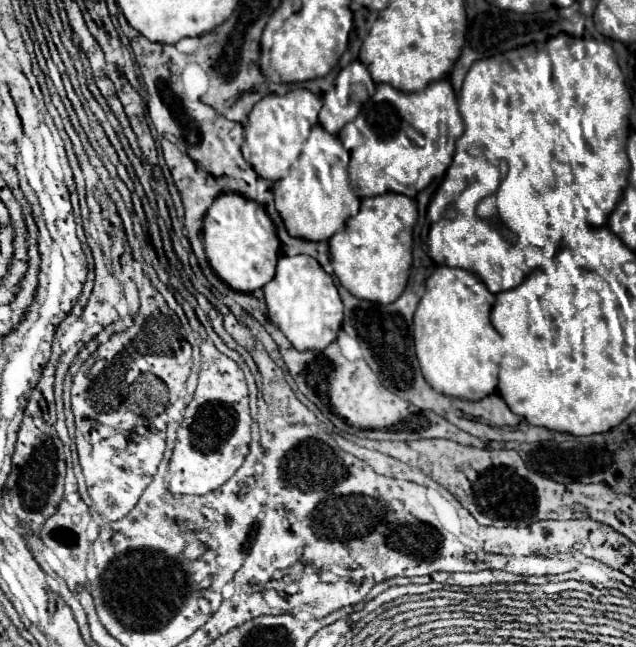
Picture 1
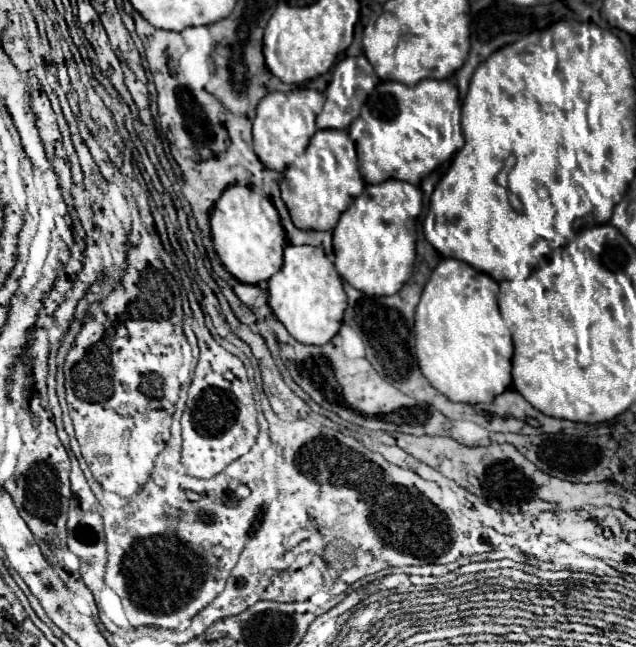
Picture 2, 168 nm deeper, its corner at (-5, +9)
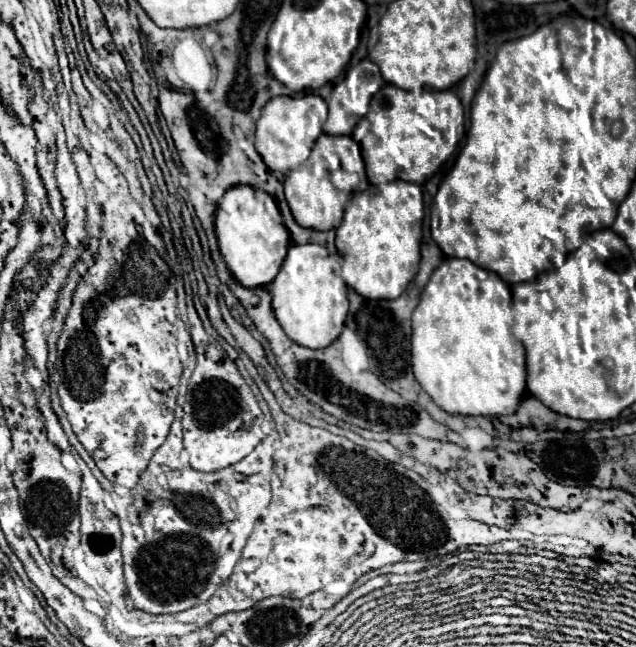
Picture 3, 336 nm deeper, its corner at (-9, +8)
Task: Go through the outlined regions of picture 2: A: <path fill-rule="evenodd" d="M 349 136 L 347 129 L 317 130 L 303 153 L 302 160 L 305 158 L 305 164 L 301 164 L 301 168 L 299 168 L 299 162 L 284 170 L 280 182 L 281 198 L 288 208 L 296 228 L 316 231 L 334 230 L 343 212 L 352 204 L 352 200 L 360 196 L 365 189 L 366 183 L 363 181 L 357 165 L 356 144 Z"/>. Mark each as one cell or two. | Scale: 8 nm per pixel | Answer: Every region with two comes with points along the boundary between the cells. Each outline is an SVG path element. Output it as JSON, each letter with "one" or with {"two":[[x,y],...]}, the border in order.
{"A":"one"}

